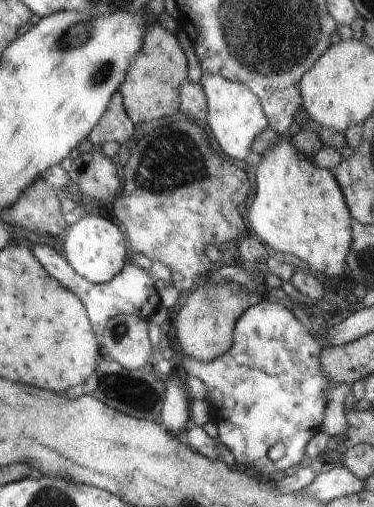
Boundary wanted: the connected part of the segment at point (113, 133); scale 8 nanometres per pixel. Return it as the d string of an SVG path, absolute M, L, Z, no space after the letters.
M117 91L111 97L107 110L90 132L88 139L95 147L100 148L105 142L120 144L131 138L135 132L132 120L127 116L122 94Z

